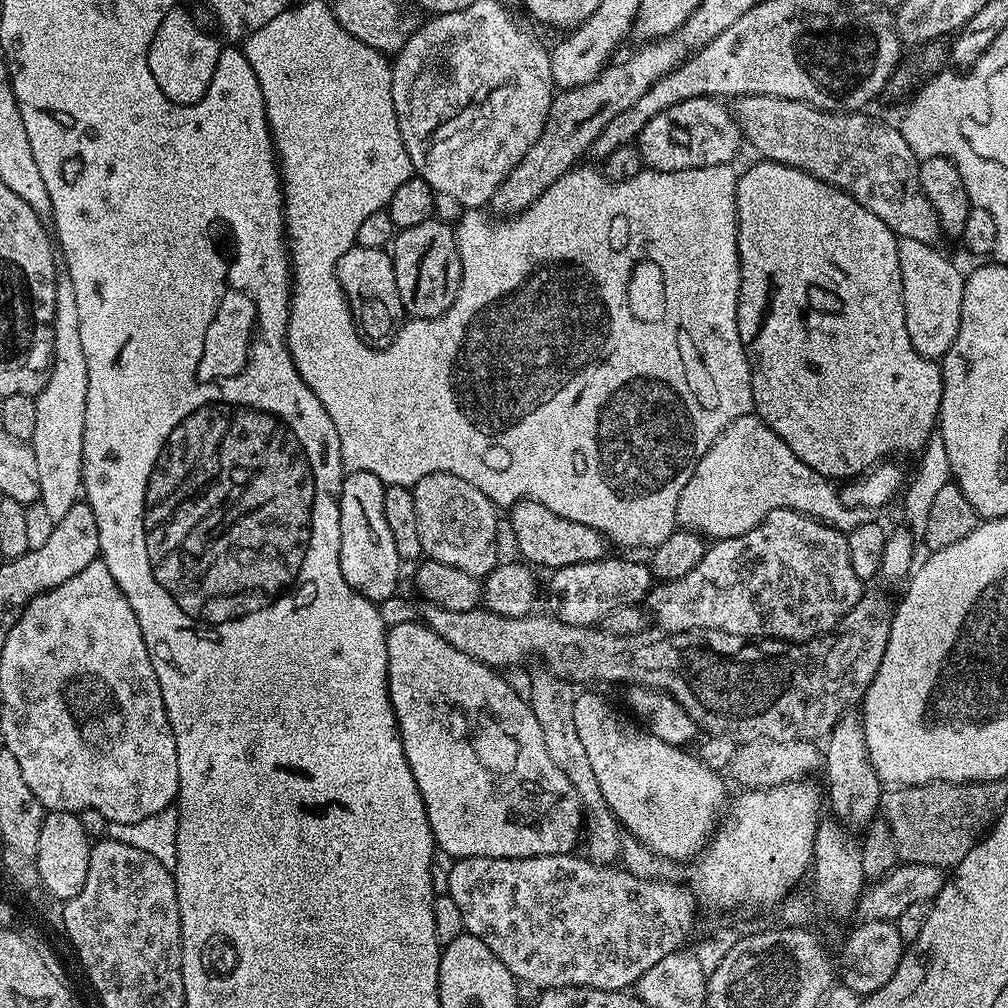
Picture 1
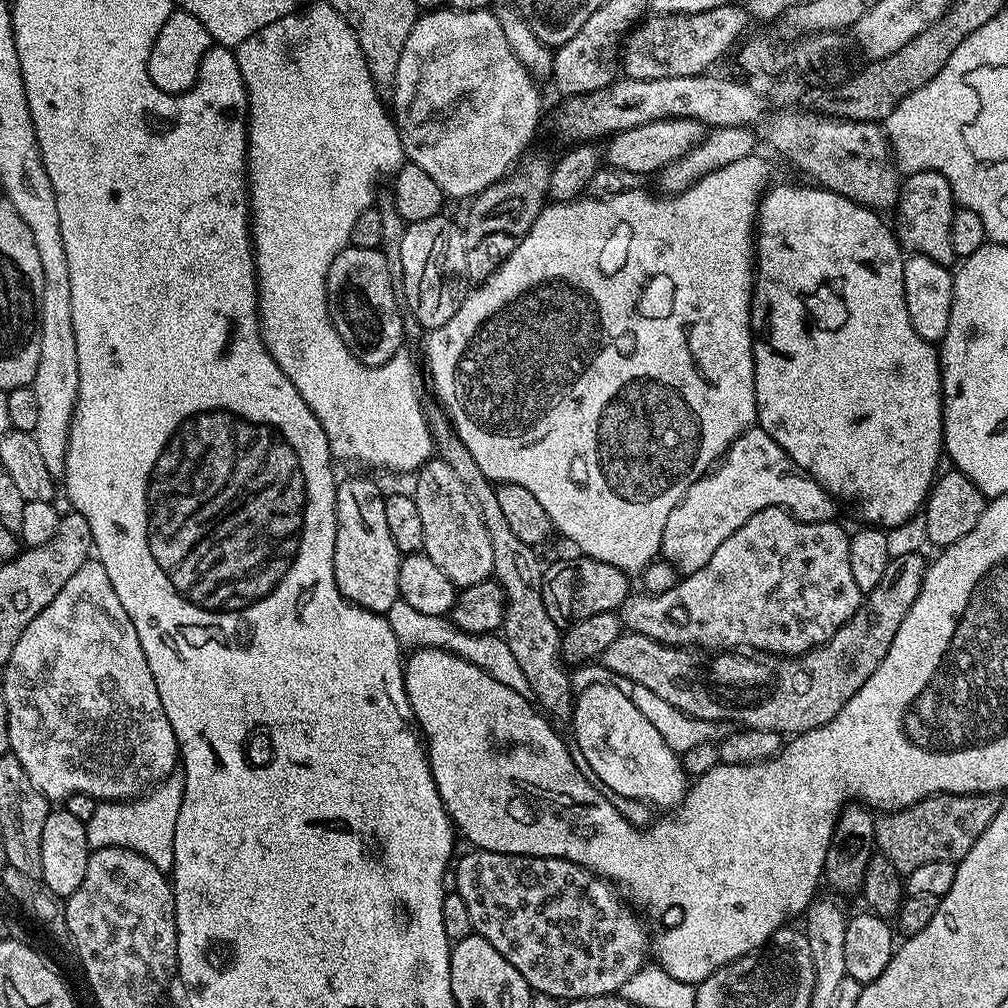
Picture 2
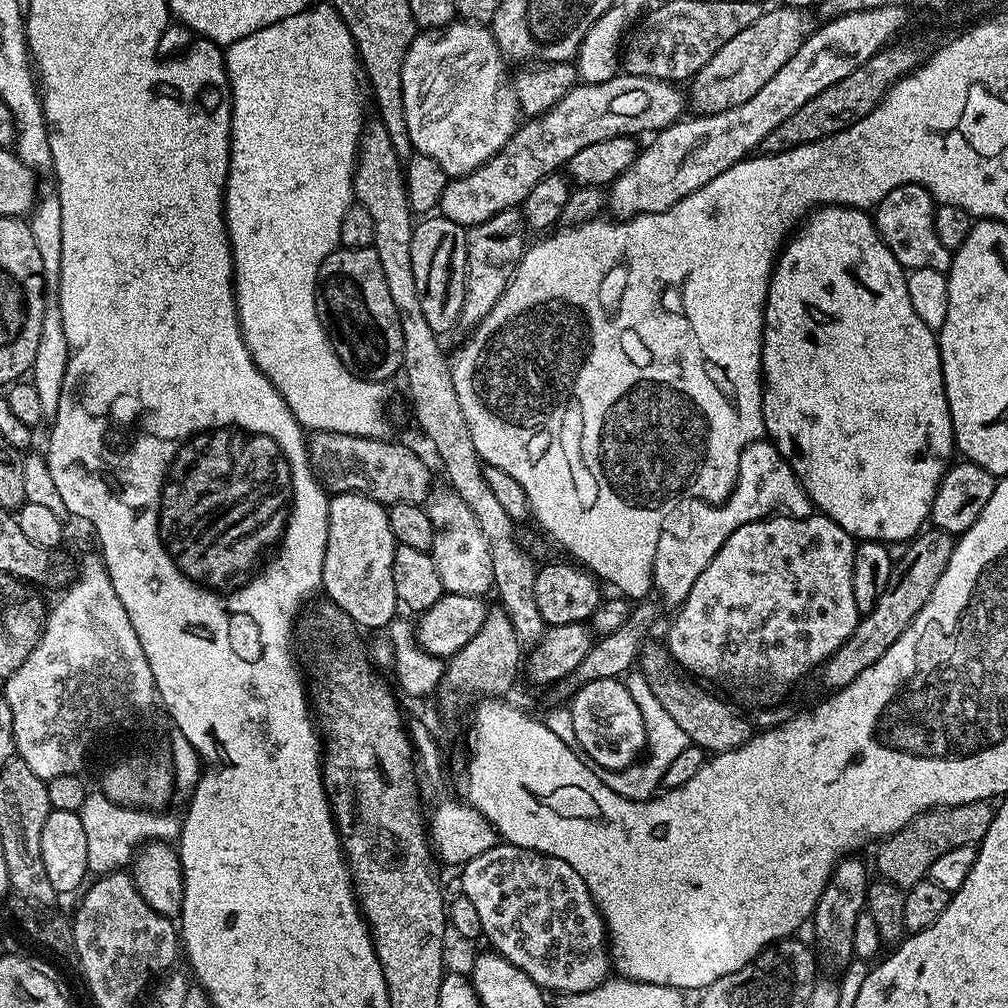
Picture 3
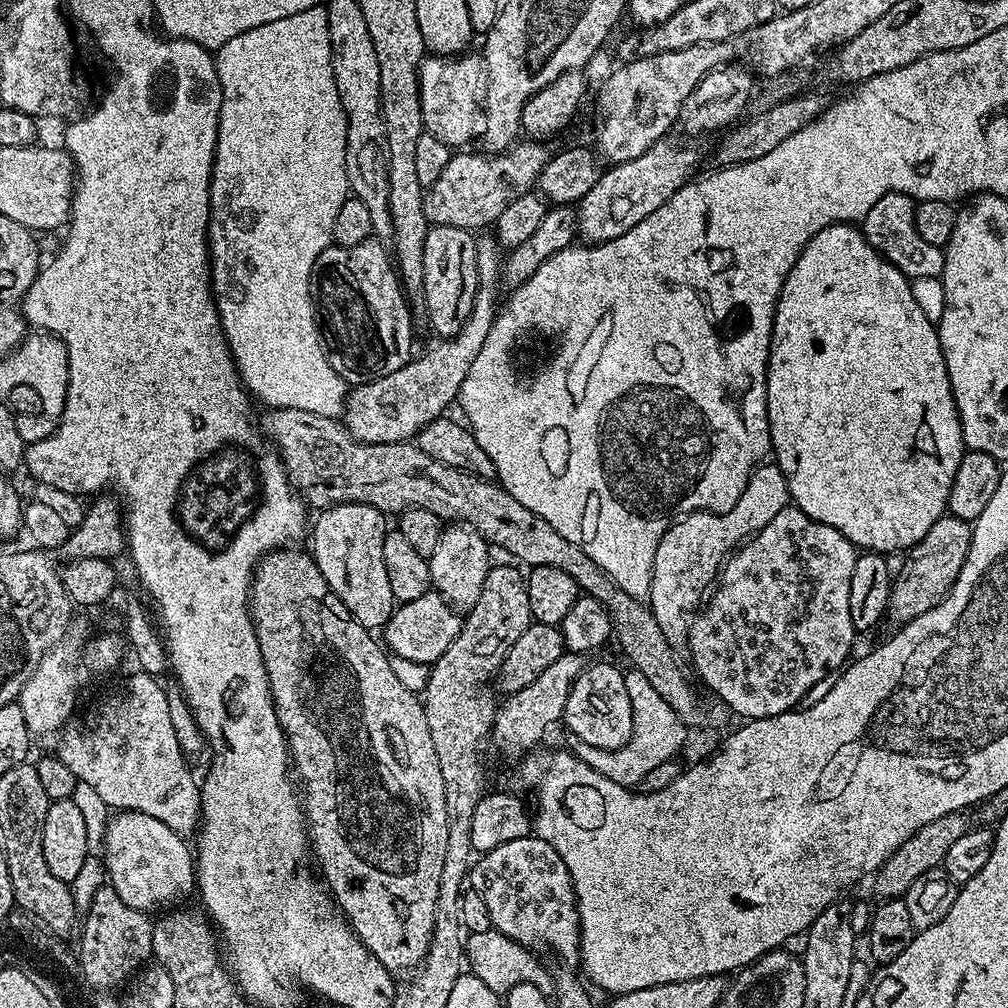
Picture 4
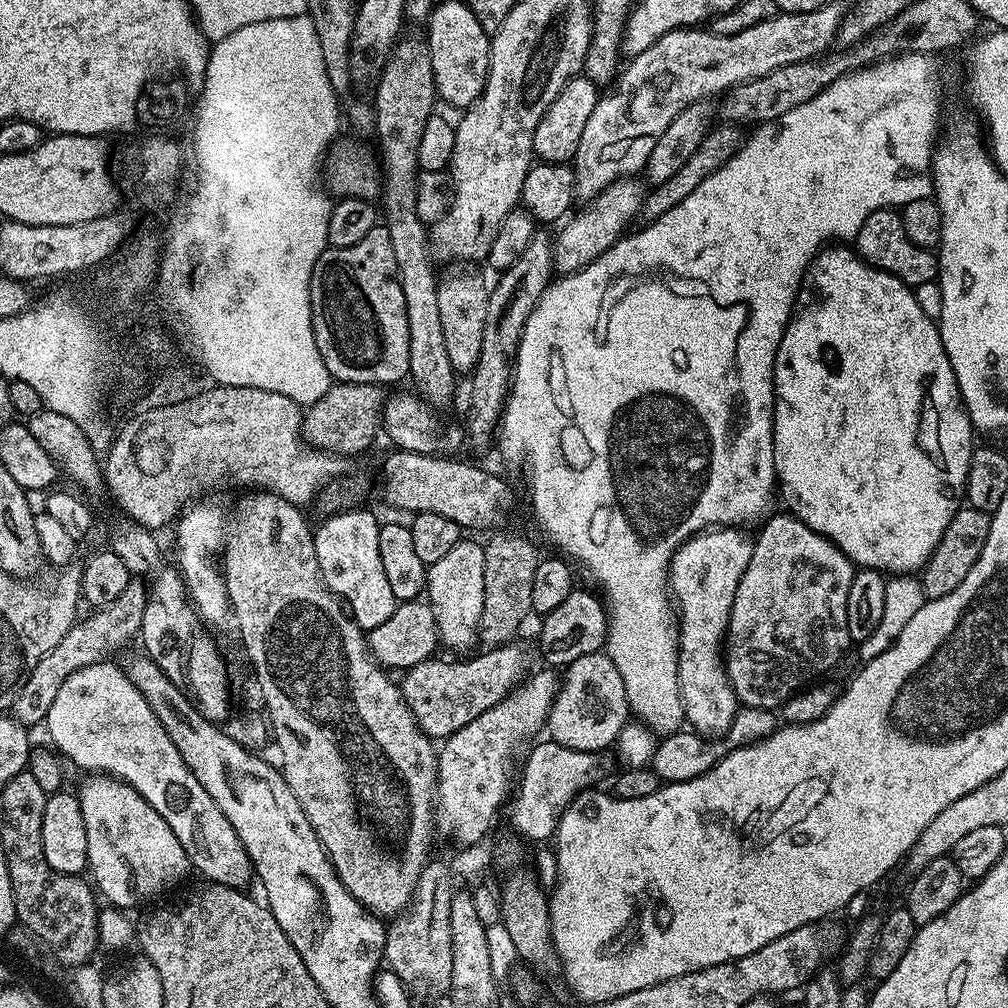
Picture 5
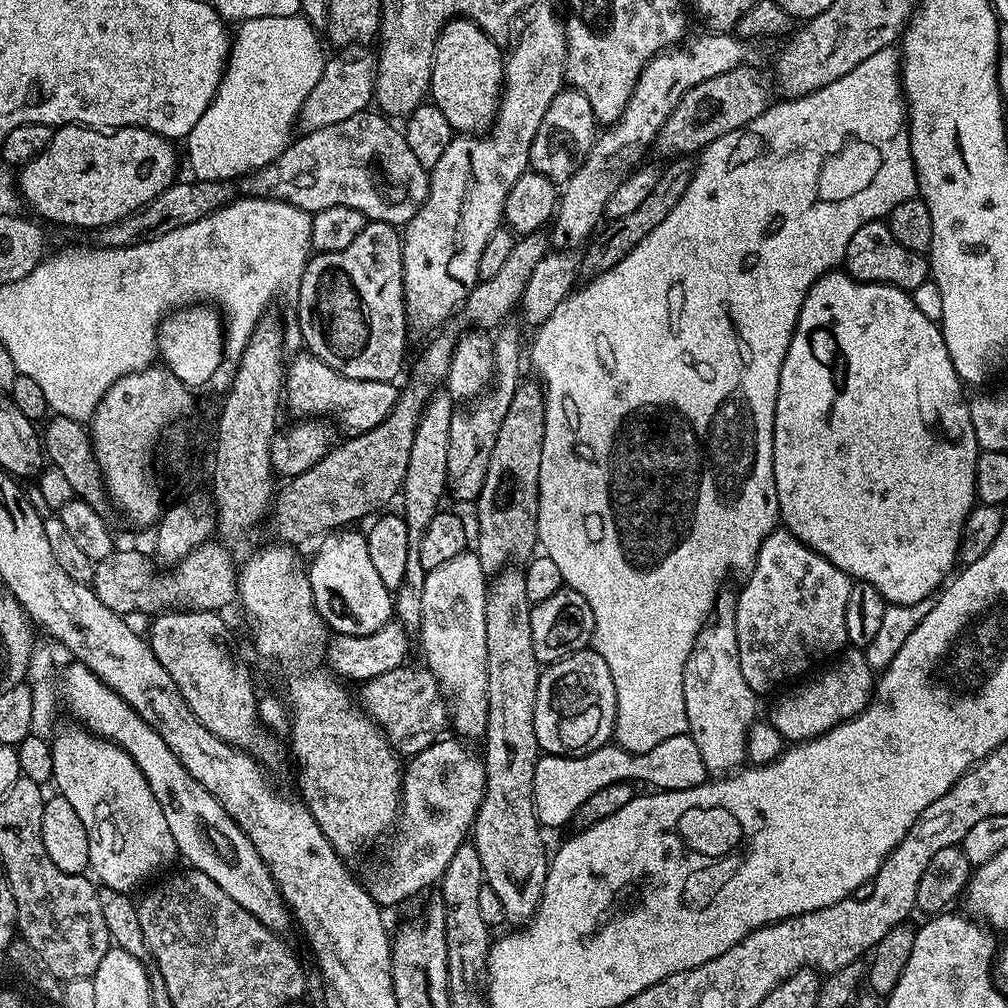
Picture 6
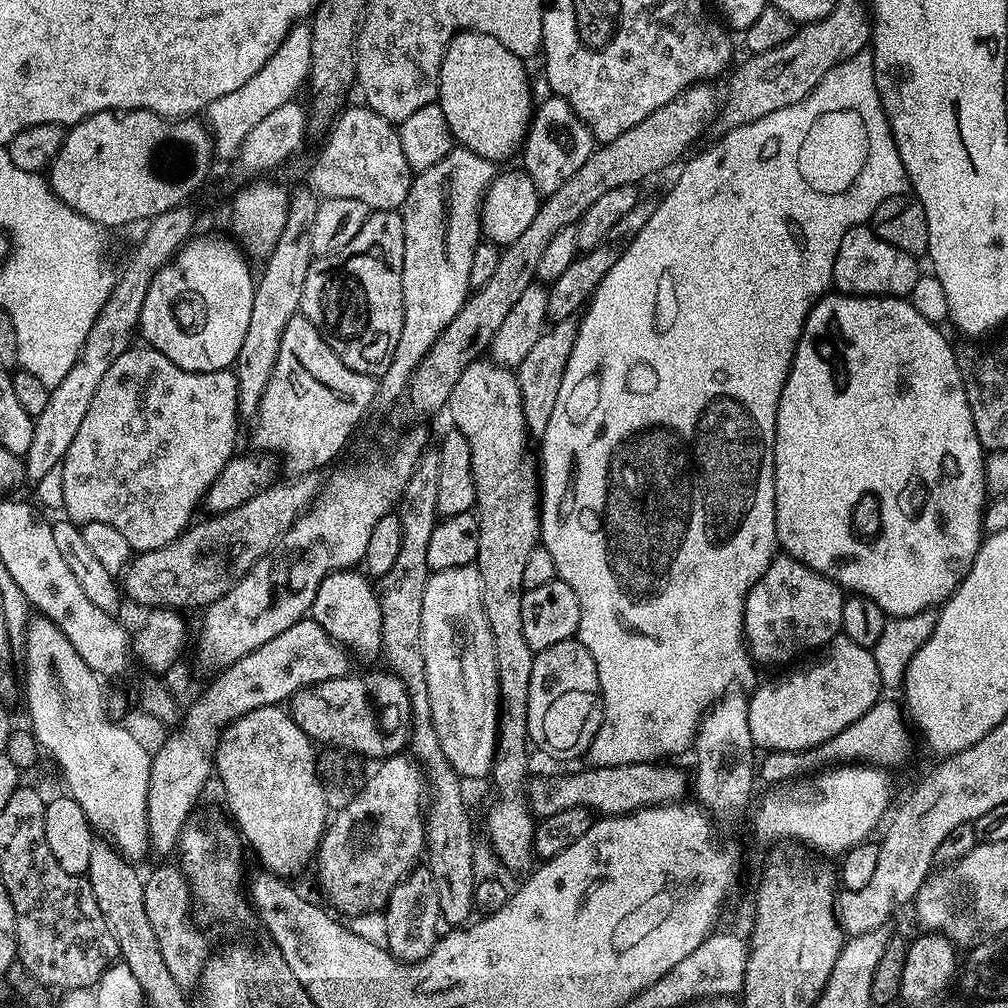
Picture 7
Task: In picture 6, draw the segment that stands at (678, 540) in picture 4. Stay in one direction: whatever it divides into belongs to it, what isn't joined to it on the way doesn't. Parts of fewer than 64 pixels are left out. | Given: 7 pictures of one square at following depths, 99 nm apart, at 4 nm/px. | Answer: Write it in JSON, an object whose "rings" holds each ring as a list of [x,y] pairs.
{"rings":[[[721,591],[716,598],[716,606],[707,624],[698,635],[690,650],[690,658],[686,658],[686,666],[682,674],[682,694],[686,702],[686,718],[688,719],[688,735],[694,738],[698,750],[702,753],[702,762],[706,762],[709,773],[731,774],[745,763],[747,754],[748,728],[757,719],[757,693],[746,686],[746,678],[742,678],[742,666],[738,662],[738,638],[736,637],[736,596]]]}

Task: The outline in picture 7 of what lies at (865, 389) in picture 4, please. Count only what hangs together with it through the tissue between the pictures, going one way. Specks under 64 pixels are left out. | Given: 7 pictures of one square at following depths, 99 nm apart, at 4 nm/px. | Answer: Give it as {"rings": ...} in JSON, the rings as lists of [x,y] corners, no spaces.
{"rings":[[[825,294],[817,300],[810,310],[810,314],[804,323],[804,329],[800,335],[800,340],[796,344],[796,353],[792,359],[792,365],[788,371],[786,382],[782,386],[782,394],[776,401],[776,437],[774,438],[774,462],[776,463],[776,485],[774,494],[776,495],[776,538],[779,547],[789,556],[796,560],[803,560],[806,566],[810,566],[818,574],[830,578],[834,583],[849,593],[865,596],[878,606],[889,617],[916,615],[920,611],[928,608],[935,608],[943,605],[944,601],[956,591],[956,588],[964,581],[974,558],[978,554],[982,543],[984,530],[984,509],[986,507],[986,493],[984,490],[984,458],[986,451],[980,444],[978,434],[975,433],[974,418],[971,417],[970,406],[966,398],[966,390],[963,388],[962,374],[956,364],[956,352],[948,345],[946,337],[940,333],[941,329],[935,324],[926,322],[918,310],[906,298],[898,296],[846,296],[843,294]]]}

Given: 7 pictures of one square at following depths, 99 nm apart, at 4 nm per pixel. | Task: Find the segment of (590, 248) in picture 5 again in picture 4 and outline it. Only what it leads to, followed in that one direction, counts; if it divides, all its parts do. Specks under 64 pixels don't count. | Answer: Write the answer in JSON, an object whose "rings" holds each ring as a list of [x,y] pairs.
{"rings":[[[668,138],[659,140],[646,150],[646,154],[638,154],[638,158],[630,158],[630,162],[614,164],[601,171],[598,182],[594,182],[590,194],[580,200],[576,211],[576,230],[581,241],[594,245],[617,240],[626,230],[634,230],[642,218],[654,214],[658,206],[665,204],[683,184],[693,179],[695,150],[679,148],[670,141]]]}

